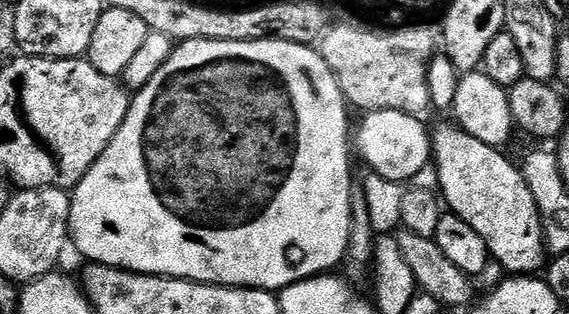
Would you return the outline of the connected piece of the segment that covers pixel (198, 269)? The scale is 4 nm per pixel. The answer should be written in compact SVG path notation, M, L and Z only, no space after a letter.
M190 39L189 41L181 41L175 46L170 55L170 59L166 63L162 63L162 67L158 67L158 71L154 75L154 79L150 79L150 83L146 83L146 87L142 87L131 98L128 114L122 123L122 127L118 127L118 135L114 135L114 139L110 139L110 147L106 147L106 151L102 151L102 155L94 163L94 167L90 167L90 171L86 171L86 175L80 180L76 188L71 190L72 210L70 211L70 219L68 220L68 228L70 230L70 241L76 249L85 258L88 263L97 265L112 265L116 269L123 269L130 273L145 273L151 277L181 277L184 281L197 281L203 285L228 285L231 289L266 289L269 291L279 291L290 287L299 281L305 281L307 277L319 277L327 274L340 260L344 261L348 251L348 240L351 235L351 193L354 190L352 184L352 157L348 154L348 112L350 106L344 99L344 92L340 90L338 79L330 71L330 67L326 63L326 59L311 45L292 45L292 61L272 61L271 44L257 43L254 41L215 41L214 39Z

